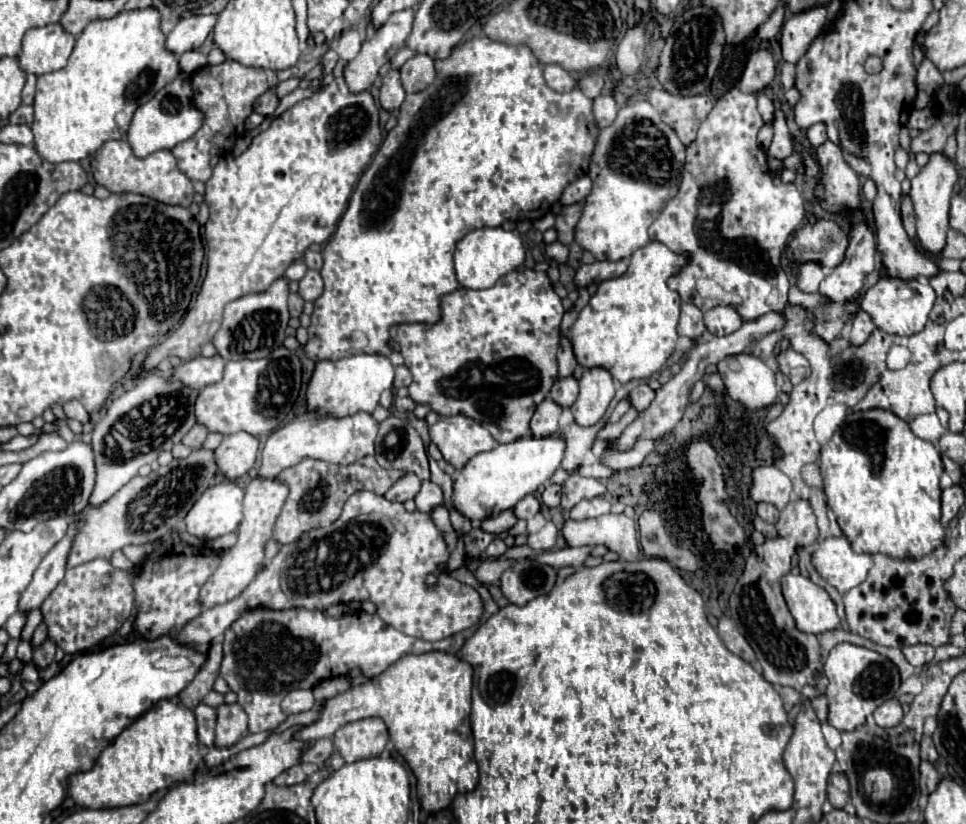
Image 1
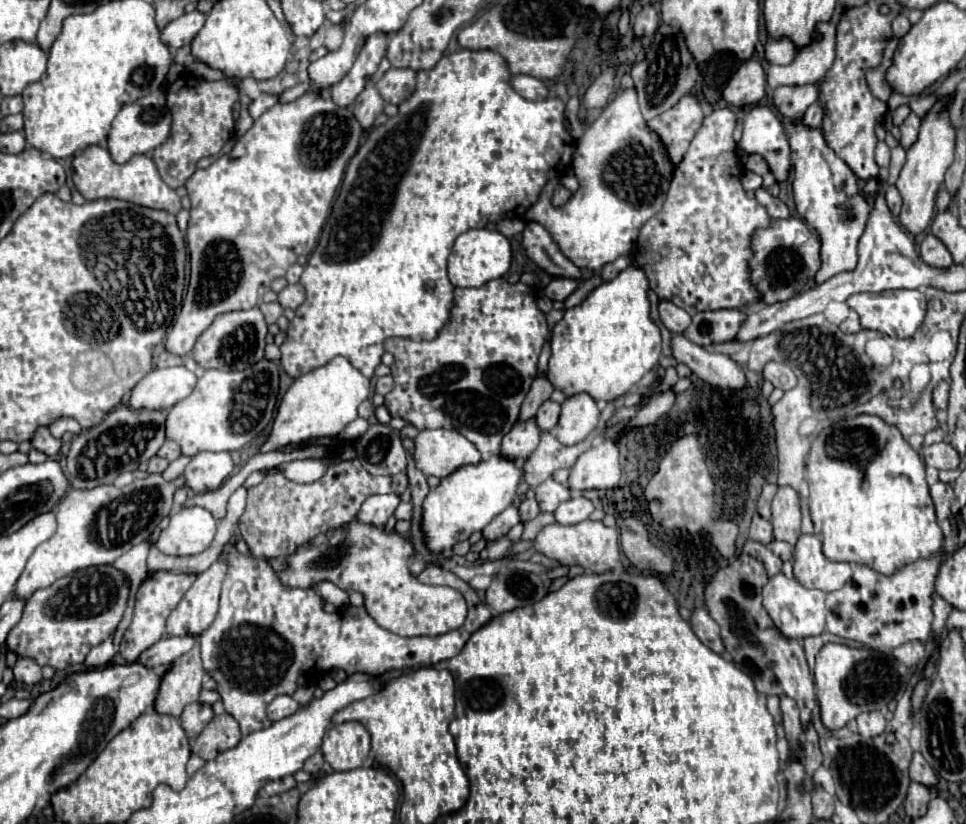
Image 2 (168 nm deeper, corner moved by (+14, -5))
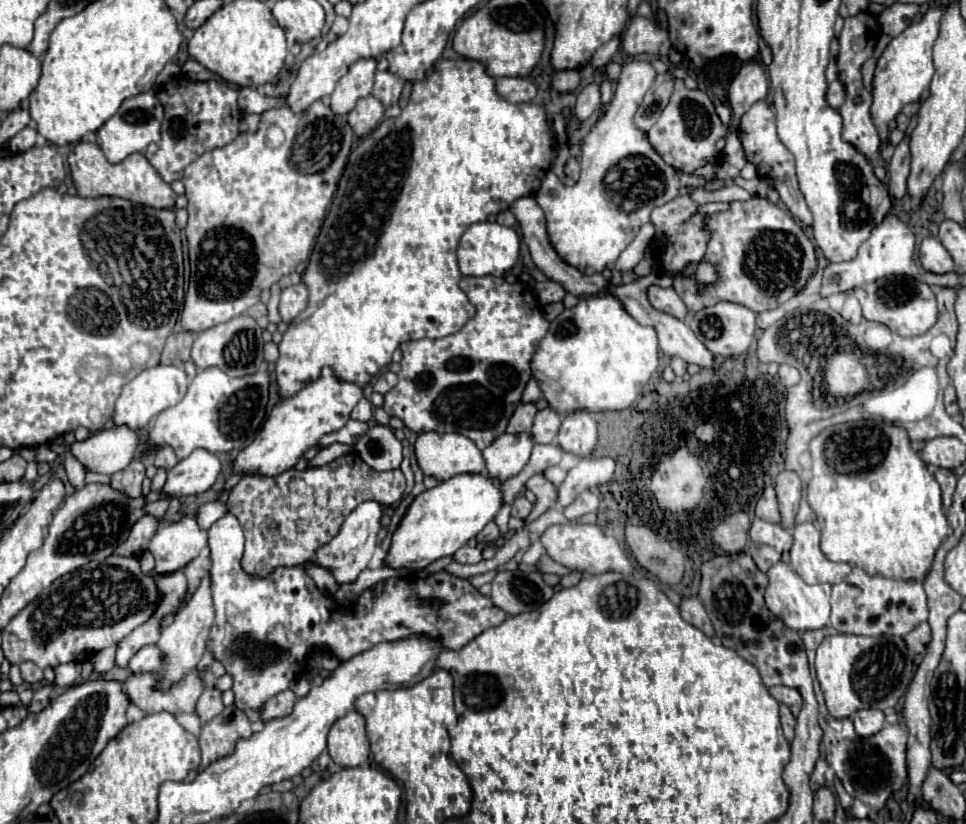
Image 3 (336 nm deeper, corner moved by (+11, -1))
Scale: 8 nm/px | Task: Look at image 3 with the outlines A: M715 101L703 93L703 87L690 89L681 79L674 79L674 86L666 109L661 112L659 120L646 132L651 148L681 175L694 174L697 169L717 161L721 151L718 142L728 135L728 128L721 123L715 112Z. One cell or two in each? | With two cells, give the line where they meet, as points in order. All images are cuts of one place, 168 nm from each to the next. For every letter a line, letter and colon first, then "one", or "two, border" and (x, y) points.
A: one

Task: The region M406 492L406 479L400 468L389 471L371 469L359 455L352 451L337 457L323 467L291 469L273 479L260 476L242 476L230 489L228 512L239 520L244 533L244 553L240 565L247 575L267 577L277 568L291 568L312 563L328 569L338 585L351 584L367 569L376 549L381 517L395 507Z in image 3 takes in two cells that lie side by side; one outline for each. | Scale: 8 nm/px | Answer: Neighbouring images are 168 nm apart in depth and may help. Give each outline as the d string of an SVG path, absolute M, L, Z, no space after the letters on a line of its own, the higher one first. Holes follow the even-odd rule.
M352 451L337 457L323 467L291 469L273 479L260 476L242 476L239 483L230 489L227 499L228 512L239 520L244 533L244 553L240 565L247 575L267 577L277 568L291 568L311 563L315 550L331 541L339 533L346 517L365 501L375 501L385 510L395 507L406 492L406 479L400 468L389 471L371 469L359 455Z
M365 501L363 504L359 504L346 517L339 533L336 533L336 537L331 538L331 541L315 550L311 563L328 569L339 586L354 583L358 575L367 569L367 564L378 545L376 538L380 531L380 520L384 514L386 514L386 510L375 501Z

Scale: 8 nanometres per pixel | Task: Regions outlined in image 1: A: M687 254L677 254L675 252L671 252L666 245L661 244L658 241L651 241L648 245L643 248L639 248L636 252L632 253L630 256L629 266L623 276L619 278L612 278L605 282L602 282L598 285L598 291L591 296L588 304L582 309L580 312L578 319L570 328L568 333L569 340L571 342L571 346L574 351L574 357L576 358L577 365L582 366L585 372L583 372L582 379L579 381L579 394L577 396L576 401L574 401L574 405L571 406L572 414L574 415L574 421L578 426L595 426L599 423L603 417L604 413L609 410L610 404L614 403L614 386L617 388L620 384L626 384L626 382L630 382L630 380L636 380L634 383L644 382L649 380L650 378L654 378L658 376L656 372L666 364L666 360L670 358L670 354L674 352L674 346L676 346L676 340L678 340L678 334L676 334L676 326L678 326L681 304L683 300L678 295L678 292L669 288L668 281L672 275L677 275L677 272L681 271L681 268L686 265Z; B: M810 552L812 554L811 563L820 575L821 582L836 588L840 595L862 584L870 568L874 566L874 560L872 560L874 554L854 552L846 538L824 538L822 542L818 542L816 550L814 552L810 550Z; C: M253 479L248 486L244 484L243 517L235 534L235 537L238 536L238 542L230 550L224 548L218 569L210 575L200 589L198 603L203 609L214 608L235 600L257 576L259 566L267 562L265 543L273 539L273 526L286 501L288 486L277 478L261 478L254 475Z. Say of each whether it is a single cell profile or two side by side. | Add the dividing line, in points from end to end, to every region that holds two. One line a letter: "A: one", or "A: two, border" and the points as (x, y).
A: two, border (585, 370), (591, 367), (602, 367), (616, 384)
B: one
C: one

